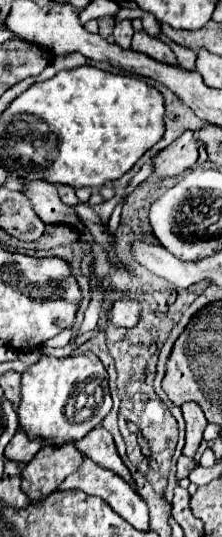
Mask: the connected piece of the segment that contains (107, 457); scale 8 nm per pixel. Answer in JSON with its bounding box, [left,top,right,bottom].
[74,427,138,491]

